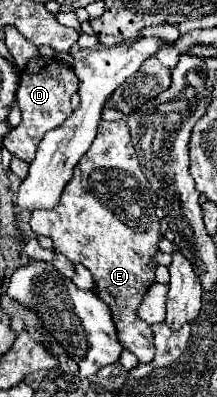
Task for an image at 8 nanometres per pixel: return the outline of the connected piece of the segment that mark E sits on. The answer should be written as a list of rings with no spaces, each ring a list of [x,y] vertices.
[[[101,120],[97,136],[75,166],[61,202],[55,208],[32,211],[29,220],[35,234],[49,236],[55,250],[71,262],[81,262],[93,274],[93,292],[109,306],[117,340],[125,350],[133,352],[141,364],[155,358],[151,326],[137,316],[145,290],[155,284],[155,254],[163,238],[159,218],[155,216],[155,202],[157,194],[141,172],[127,122]]]

